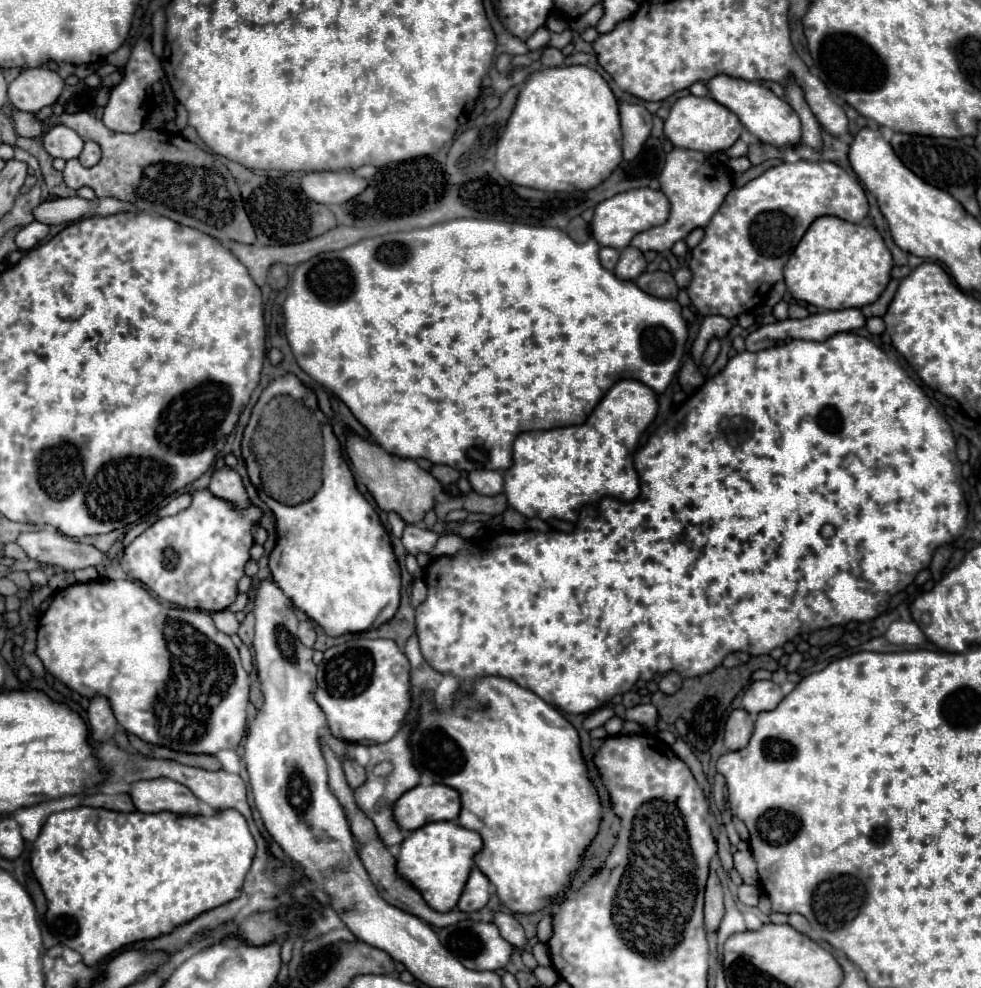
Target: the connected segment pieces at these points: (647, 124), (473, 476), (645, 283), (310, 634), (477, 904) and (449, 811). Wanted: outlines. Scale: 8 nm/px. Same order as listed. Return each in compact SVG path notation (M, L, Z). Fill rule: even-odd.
M620 104L620 120L624 134L624 160L632 162L652 132L652 116L642 104Z
M478 470L478 472L470 472L470 484L478 494L484 496L496 496L504 490L504 478L500 472L496 470Z
M644 272L642 276L638 276L638 280L634 280L636 286L656 298L666 298L666 300L676 300L678 298L678 286L672 278L670 272Z
M304 620L300 622L300 628L298 628L298 640L302 640L304 646L308 648L314 648L314 642L316 642L316 630L314 630L314 624Z
M474 866L472 872L470 872L470 878L468 878L466 886L464 886L464 892L462 892L460 900L458 900L458 908L462 912L476 912L476 910L486 906L488 898L490 898L490 882Z
M430 784L404 792L394 808L394 820L402 830L416 830L428 822L456 820L460 812L460 796L444 784Z

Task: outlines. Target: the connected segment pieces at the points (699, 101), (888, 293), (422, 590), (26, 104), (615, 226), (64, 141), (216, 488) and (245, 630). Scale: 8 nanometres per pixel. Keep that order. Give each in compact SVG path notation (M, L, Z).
M684 96L674 102L670 108L670 116L664 122L664 134L666 138L676 146L684 150L696 150L704 154L714 154L714 152L724 152L728 150L740 136L742 124L734 112L712 100L710 96L698 98L698 96Z
M890 280L890 284L888 284L886 290L884 290L884 294L882 294L874 304L864 306L864 308L862 308L862 314L864 314L866 318L872 318L872 316L884 316L884 314L886 314L886 308L890 306L890 302L892 302L892 298L894 298L894 294L896 294L898 284L900 284L898 280Z
M414 580L414 584L411 586L411 604L420 606L426 600L426 594L428 594L428 588L426 588L424 580Z
M48 68L22 70L20 76L8 86L10 104L20 112L38 112L44 106L54 106L62 94L64 80Z
M636 188L636 190L616 194L604 202L600 202L594 210L594 220L592 220L590 228L592 228L592 236L596 238L596 242L600 246L624 250L636 234L650 230L654 226L662 226L668 220L668 216L670 216L670 202L666 200L666 196L660 190Z
M62 124L50 128L42 136L42 142L44 142L44 150L52 158L64 158L64 160L78 158L82 152L82 144L84 144L84 140L72 128L62 126Z
M220 468L214 476L212 476L212 482L208 486L208 490L220 498L220 500L226 500L230 504L234 504L238 510L244 510L250 506L250 500L248 500L248 494L242 486L242 478L236 474L236 470L232 468Z
M246 618L242 624L240 624L240 630L238 630L238 636L242 638L242 642L246 646L252 646L252 638L254 638L254 628L252 628L252 618Z

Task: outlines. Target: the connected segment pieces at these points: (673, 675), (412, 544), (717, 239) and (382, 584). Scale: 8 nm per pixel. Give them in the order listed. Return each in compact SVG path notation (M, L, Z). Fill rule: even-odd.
M668 672L668 674L662 676L662 680L660 680L658 686L660 686L662 692L674 694L674 692L680 688L680 684L682 684L682 676L680 676L678 672Z
M406 526L404 536L402 536L402 544L408 550L408 554L418 556L418 554L432 554L436 542L440 535L426 528L418 528L418 526Z
M800 160L794 164L780 164L766 170L756 180L750 180L742 188L732 188L720 210L704 228L704 240L692 250L692 304L704 316L720 314L724 318L738 318L744 312L754 310L764 302L776 282L782 280L782 268L792 250L808 230L808 226L820 216L836 216L852 224L860 224L868 216L868 200L858 184L844 168L832 162Z
M284 374L272 380L260 394L241 442L249 479L257 488L258 496L268 504L276 518L278 540L270 552L270 572L280 590L292 600L292 604L306 612L316 624L324 628L328 636L342 636L346 632L366 632L388 622L400 604L400 566L394 556L390 536L380 524L376 510L358 492L354 476L340 442L332 426L320 425L322 430L322 488L314 498L298 506L284 506L262 490L260 467L250 450L252 432L258 424L258 416L270 398L278 394L290 394L292 398L304 398L308 388L294 374Z

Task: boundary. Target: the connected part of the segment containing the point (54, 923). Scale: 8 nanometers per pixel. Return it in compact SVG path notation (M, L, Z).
M78 806L48 816L32 848L32 870L48 900L46 922L50 932L62 946L80 952L84 964L96 966L132 942L170 934L200 914L236 900L254 852L256 842L246 818L232 808L212 816L188 816L174 812L112 812Z

